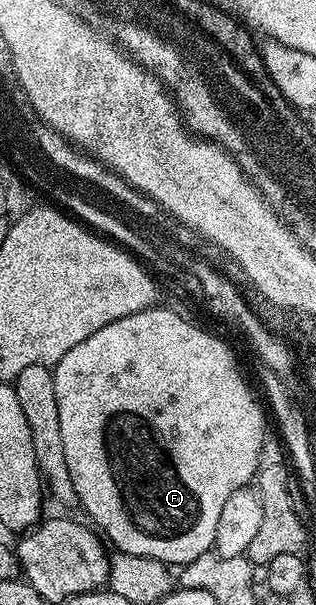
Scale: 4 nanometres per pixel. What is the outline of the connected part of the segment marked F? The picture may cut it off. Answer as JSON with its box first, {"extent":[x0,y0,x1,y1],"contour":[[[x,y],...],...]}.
{"extent":[52,306,266,565],"contour":[[[162,306],[146,307],[140,313],[132,313],[128,317],[120,317],[120,321],[104,325],[104,329],[96,329],[96,333],[84,337],[80,345],[68,349],[68,353],[60,357],[52,370],[56,385],[56,409],[60,409],[60,434],[64,436],[64,461],[68,461],[68,473],[72,473],[72,485],[76,485],[77,506],[90,514],[89,522],[107,540],[110,538],[118,551],[152,557],[167,565],[185,565],[213,548],[224,501],[228,501],[228,497],[232,497],[232,493],[240,488],[250,487],[257,476],[263,462],[262,442],[266,439],[266,419],[245,377],[238,372],[231,344],[209,331],[202,335],[205,326],[189,323],[184,316]]]}

